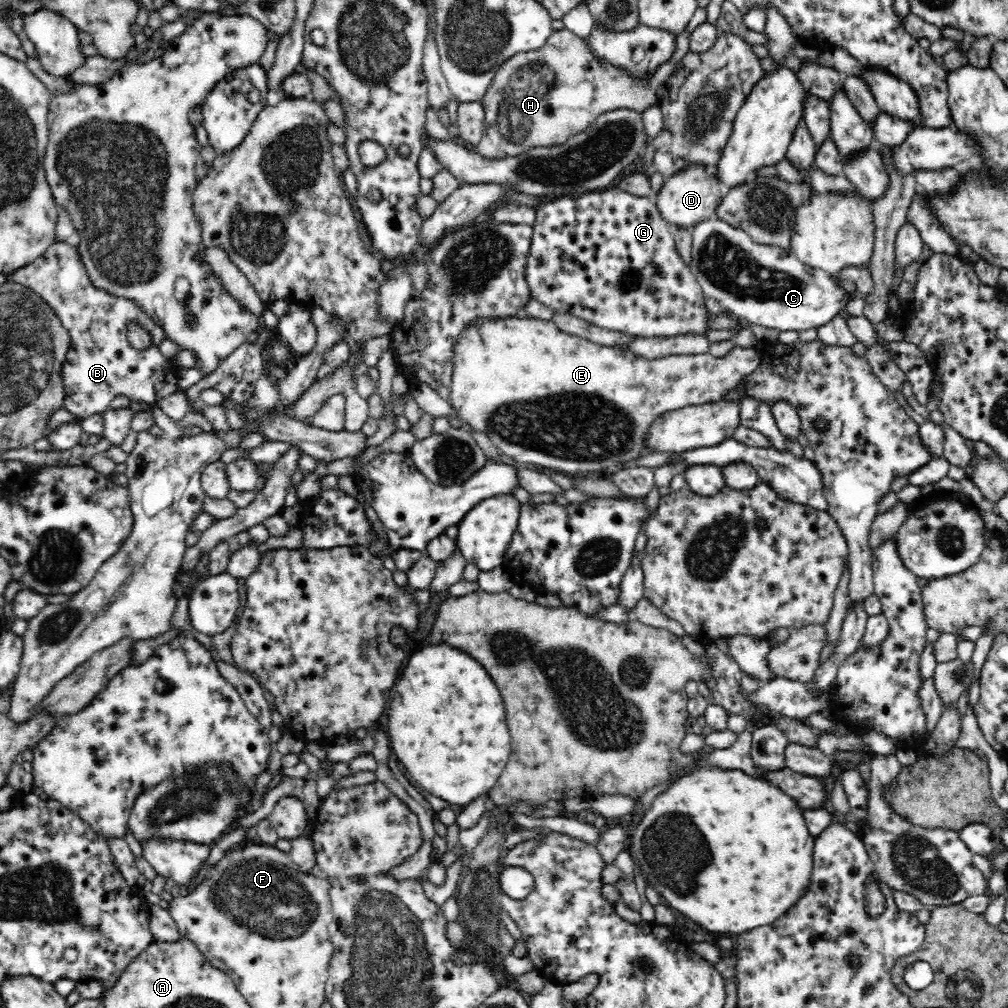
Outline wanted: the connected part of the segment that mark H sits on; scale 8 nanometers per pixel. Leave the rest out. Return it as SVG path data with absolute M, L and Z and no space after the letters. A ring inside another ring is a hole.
M566 28L554 31L544 47L531 52L519 53L496 68L494 80L480 101L484 108L486 129L482 140L477 144L479 155L487 159L500 160L518 156L534 148L564 144L579 132L586 131L600 114L618 108L636 110L641 114L654 105L658 88L672 76L684 56L691 52L689 36L684 30L680 36L676 37L676 48L674 48L670 60L658 67L656 75L650 81L642 81L642 79L630 79L626 73L618 71L618 68L612 67L610 64L600 66L597 60L598 55L592 54L586 48L586 41L588 39L580 38Z

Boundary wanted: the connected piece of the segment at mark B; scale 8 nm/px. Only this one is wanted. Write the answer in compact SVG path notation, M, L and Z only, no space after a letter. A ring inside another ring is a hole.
M67 241L53 242L47 251L42 253L42 256L34 259L30 264L6 274L6 277L12 282L31 288L40 295L55 310L61 324L70 334L70 350L66 354L66 362L62 366L62 380L64 391L66 391L64 408L72 414L86 418L94 413L106 412L109 409L108 404L118 396L126 396L130 403L147 404L151 411L151 408L157 406L162 398L180 390L177 383L176 366L162 355L158 347L167 339L166 332L136 301L120 298L94 286L78 252L78 245L72 246ZM132 320L137 320L152 332L152 346L148 346L146 350L136 350L127 341L126 326Z

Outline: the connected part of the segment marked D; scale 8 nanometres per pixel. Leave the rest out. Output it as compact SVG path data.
M690 166L682 172L672 176L664 182L655 205L659 210L662 220L672 229L696 228L700 222L710 220L715 216L715 210L723 199L723 190L718 181L718 176L709 174L703 166Z

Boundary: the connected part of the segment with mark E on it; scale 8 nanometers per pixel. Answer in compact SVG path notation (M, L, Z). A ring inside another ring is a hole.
M518 316L514 318L480 318L474 325L460 336L456 348L454 348L454 374L450 384L452 406L462 415L466 422L469 422L475 431L486 432L493 446L510 456L523 466L533 467L541 471L564 470L569 475L575 473L611 472L618 466L629 466L635 460L644 458L647 452L646 434L660 416L666 412L681 410L688 406L698 406L706 403L720 402L728 396L728 392L735 390L737 382L743 377L752 374L760 366L760 356L755 347L736 346L725 357L714 357L711 352L696 355L670 355L648 359L630 349L624 350L620 347L606 347L563 332L555 324L554 319L543 320L529 316Z

